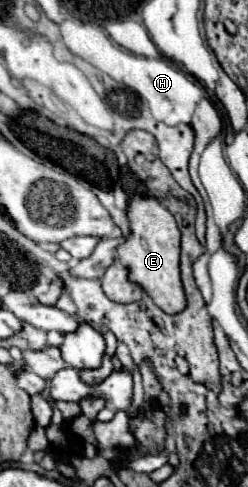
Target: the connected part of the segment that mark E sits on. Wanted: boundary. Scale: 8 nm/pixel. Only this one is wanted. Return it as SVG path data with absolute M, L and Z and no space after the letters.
M132 197L128 207L130 237L116 249L118 263L128 269L128 279L140 285L164 313L180 313L186 297L180 281L180 229L174 215L154 197Z

